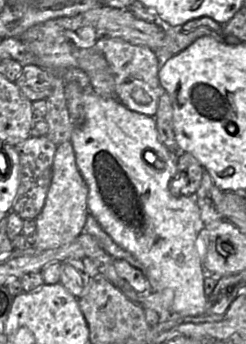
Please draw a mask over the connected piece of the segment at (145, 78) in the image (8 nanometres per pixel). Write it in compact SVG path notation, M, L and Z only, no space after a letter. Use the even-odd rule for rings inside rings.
M111 37L98 39L94 47L102 52L114 74L117 99L133 112L154 117L159 97L166 92L159 81L159 63L155 52L148 47L133 45L120 38ZM135 88L142 88L146 91L150 96L148 104L141 105L134 101L131 94Z

